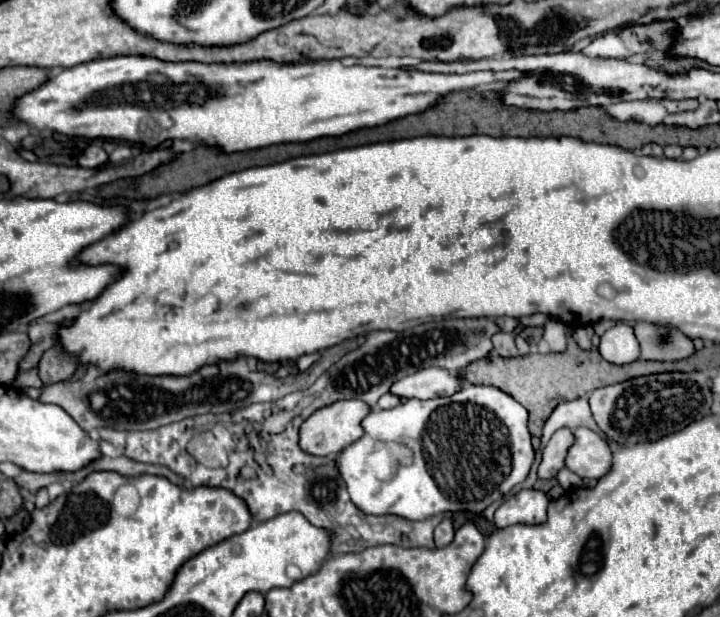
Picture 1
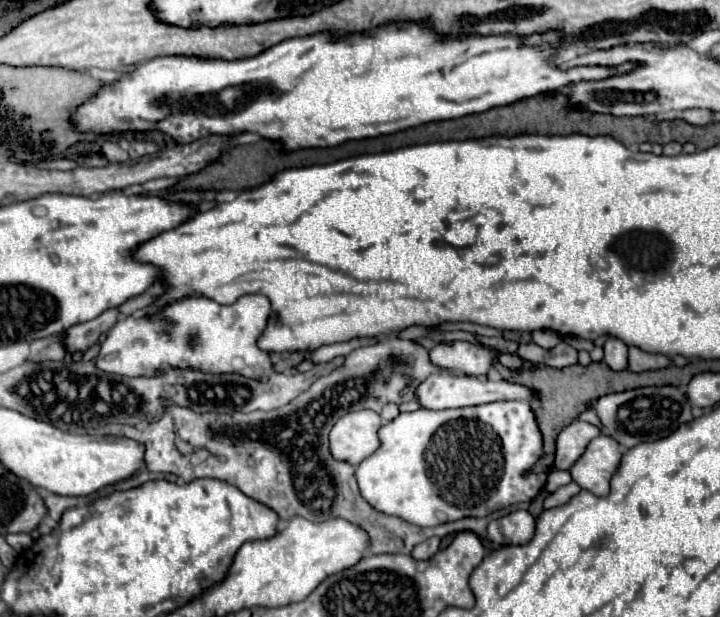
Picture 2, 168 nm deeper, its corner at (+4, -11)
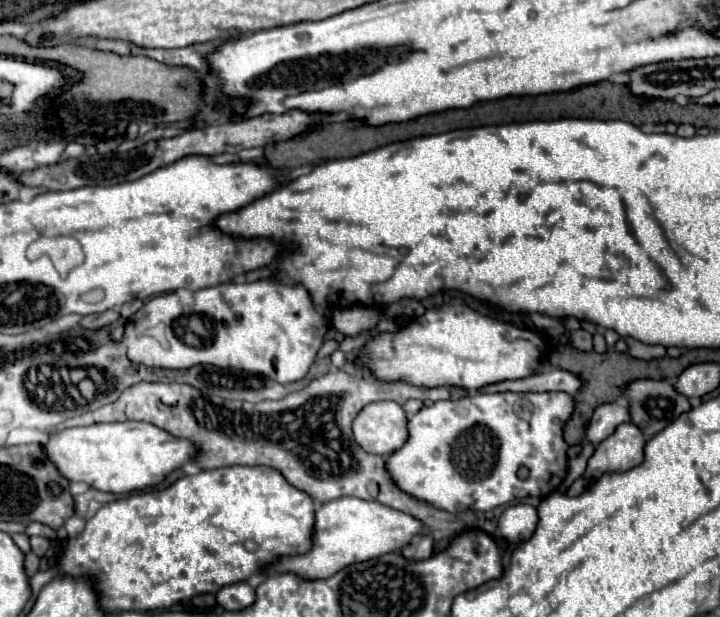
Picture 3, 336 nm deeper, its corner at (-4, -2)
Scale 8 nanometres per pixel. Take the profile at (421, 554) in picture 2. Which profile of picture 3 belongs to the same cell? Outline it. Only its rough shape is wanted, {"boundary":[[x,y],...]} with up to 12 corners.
{"boundary":[[418,535],[400,551],[406,559],[422,561],[432,555],[432,535]]}

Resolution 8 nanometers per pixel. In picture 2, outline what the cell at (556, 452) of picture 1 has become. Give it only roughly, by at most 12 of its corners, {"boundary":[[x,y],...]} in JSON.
{"boundary":[[574,420],[556,438],[554,470],[568,470],[600,430]]}

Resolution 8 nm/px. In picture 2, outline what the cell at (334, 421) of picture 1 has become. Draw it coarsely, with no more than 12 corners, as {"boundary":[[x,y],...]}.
{"boundary":[[342,416],[328,436],[332,458],[358,466],[378,448],[382,418]]}

